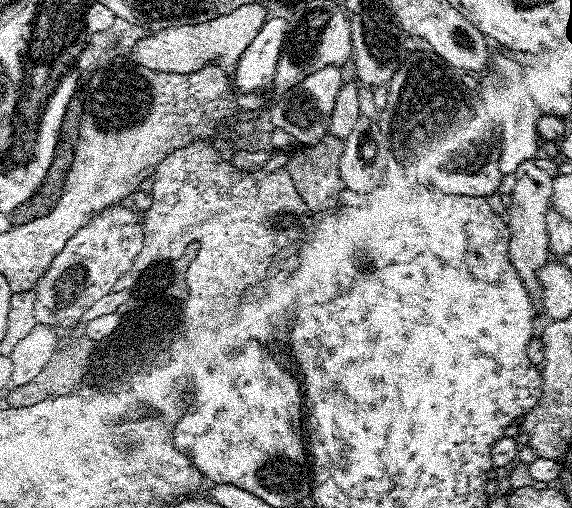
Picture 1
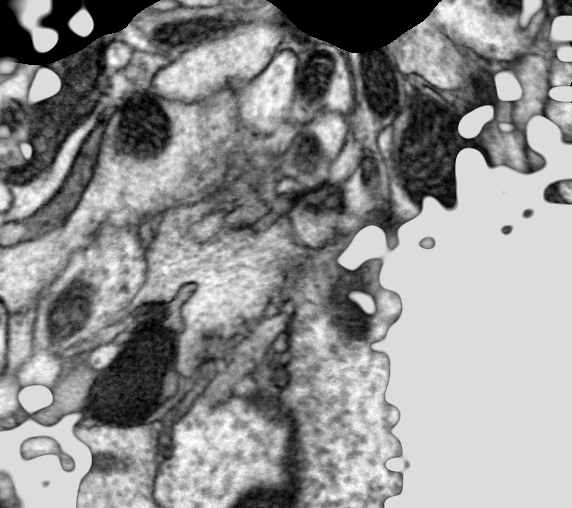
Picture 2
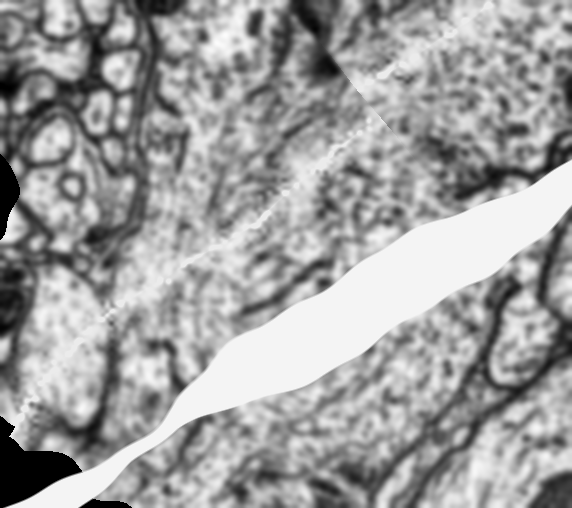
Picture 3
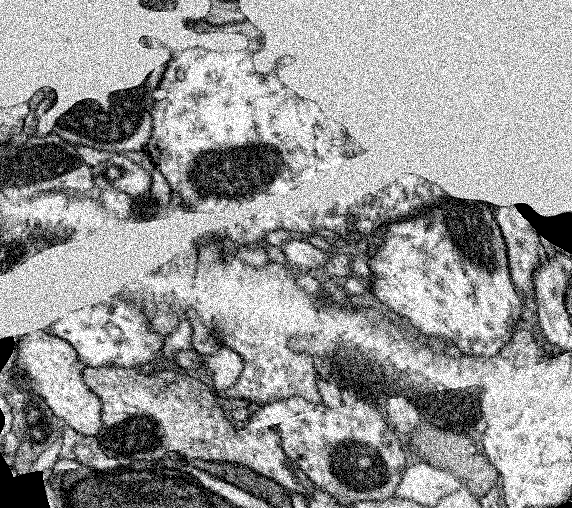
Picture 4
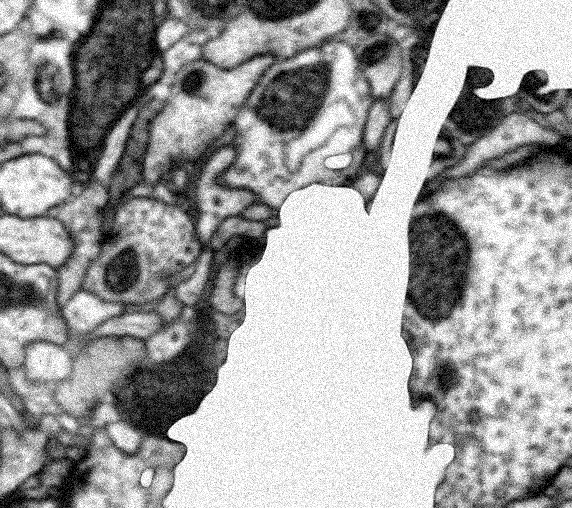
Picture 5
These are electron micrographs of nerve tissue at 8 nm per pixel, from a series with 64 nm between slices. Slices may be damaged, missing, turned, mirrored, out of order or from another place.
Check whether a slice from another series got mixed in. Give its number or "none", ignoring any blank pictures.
3

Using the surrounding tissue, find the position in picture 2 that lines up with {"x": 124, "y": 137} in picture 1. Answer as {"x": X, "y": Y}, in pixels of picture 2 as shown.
{"x": 140, "y": 173}

